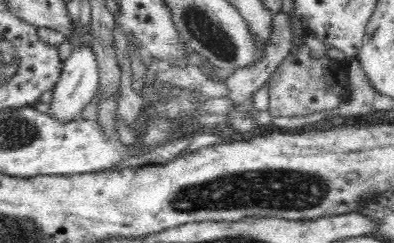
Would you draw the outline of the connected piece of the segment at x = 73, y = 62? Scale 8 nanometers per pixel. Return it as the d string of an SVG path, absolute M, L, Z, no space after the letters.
M82 43L72 47L72 52L63 62L60 82L53 90L50 116L61 122L80 119L84 108L90 106L99 92L99 76L98 61L91 47Z

